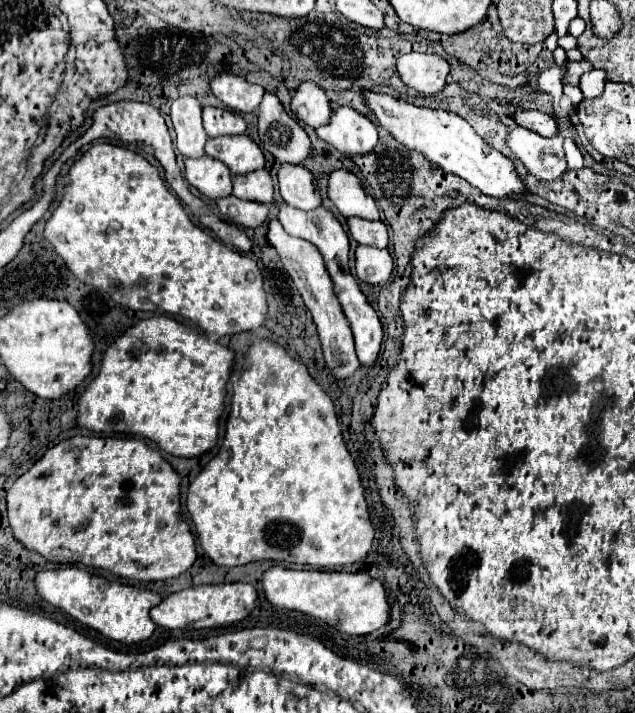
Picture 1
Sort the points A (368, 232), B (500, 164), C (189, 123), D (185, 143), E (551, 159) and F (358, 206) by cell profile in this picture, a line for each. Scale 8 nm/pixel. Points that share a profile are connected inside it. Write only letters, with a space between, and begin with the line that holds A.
A
B
C D
E
F

